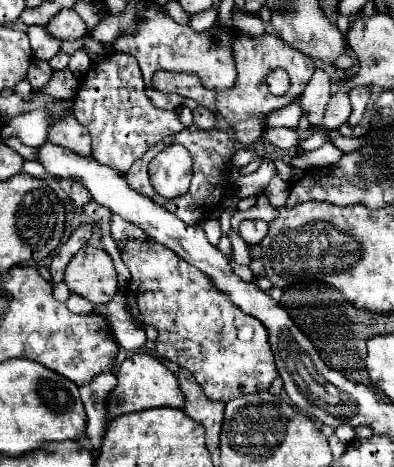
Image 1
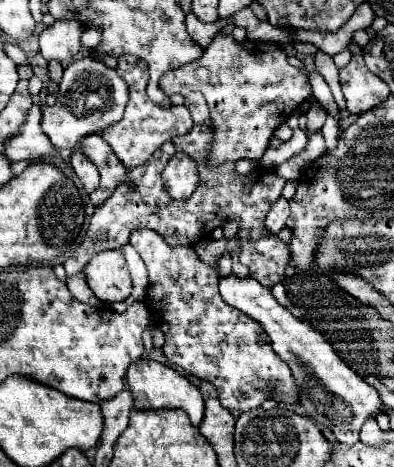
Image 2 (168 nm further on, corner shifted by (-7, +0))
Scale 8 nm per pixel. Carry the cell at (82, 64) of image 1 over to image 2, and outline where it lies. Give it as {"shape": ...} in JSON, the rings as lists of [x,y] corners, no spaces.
{"shape":[[[91,57],[77,59],[65,69],[57,103],[53,107],[45,107],[43,111],[43,131],[55,147],[73,149],[81,137],[101,133],[103,129],[115,125],[123,117],[127,99],[127,83],[123,83],[115,69],[109,69],[105,63]]]}

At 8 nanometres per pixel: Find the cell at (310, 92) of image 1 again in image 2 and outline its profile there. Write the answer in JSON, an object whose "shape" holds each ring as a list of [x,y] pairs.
{"shape":[[[321,107],[309,109],[307,111],[307,131],[317,133],[323,127],[323,123],[325,123],[325,115],[327,115],[327,111],[321,109]]]}

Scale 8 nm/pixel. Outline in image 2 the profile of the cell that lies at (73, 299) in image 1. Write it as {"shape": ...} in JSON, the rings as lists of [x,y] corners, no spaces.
{"shape":[[[83,273],[67,277],[67,287],[69,287],[71,295],[73,295],[77,301],[87,303],[87,305],[91,305],[91,307],[101,307],[101,301],[95,299],[93,291],[87,287],[87,281],[85,281],[85,275],[83,275]]]}

